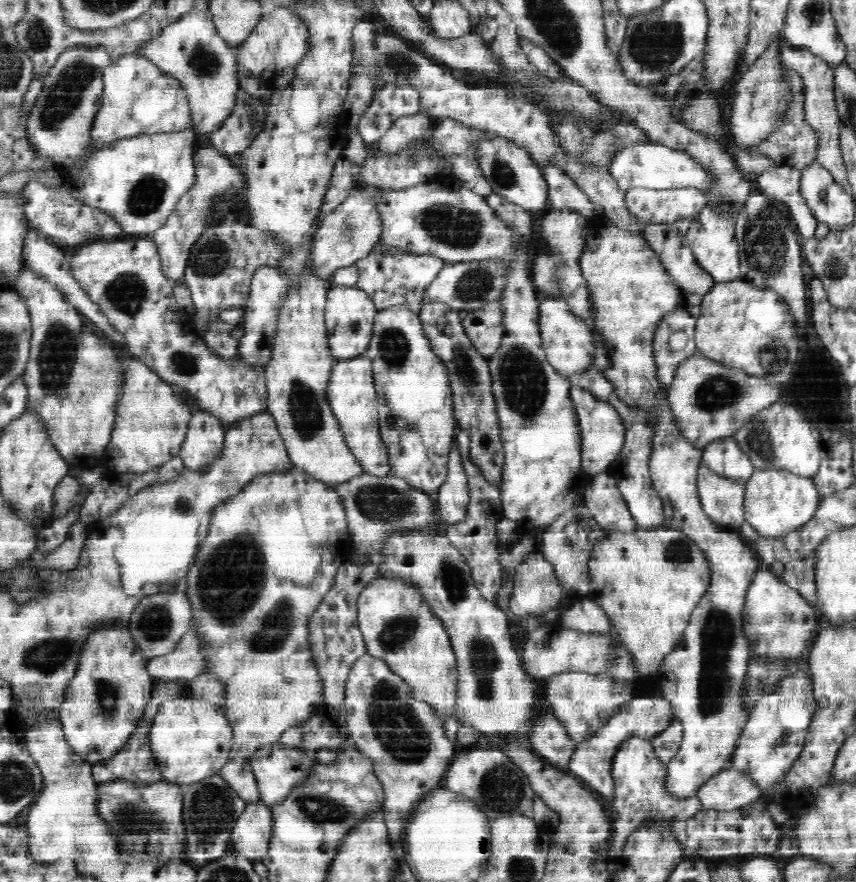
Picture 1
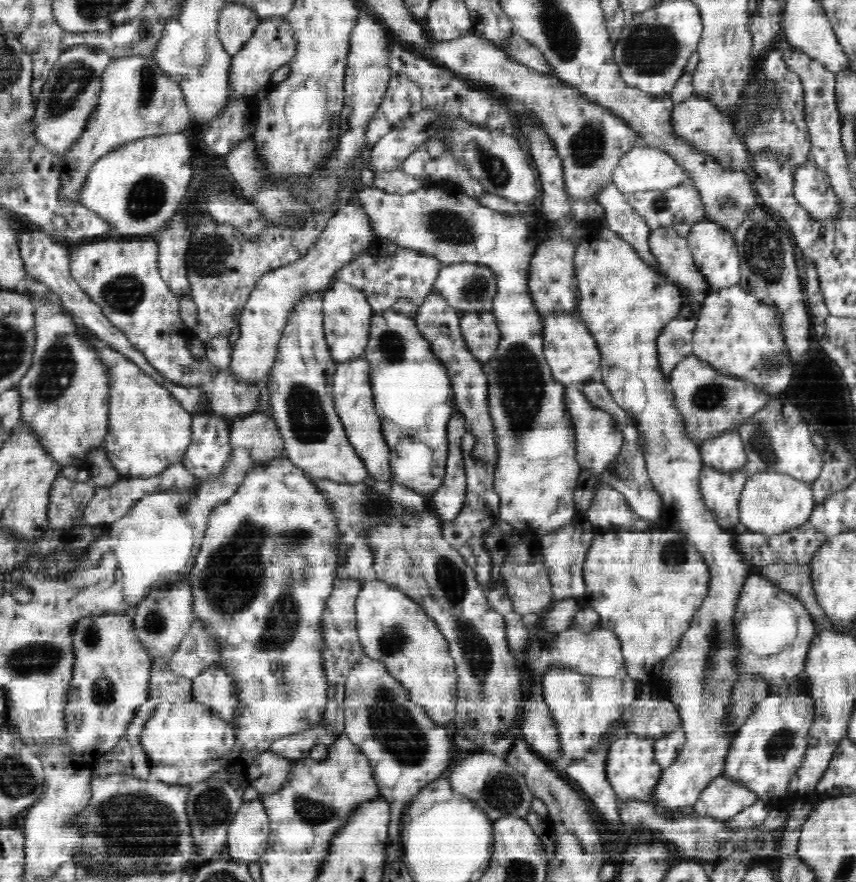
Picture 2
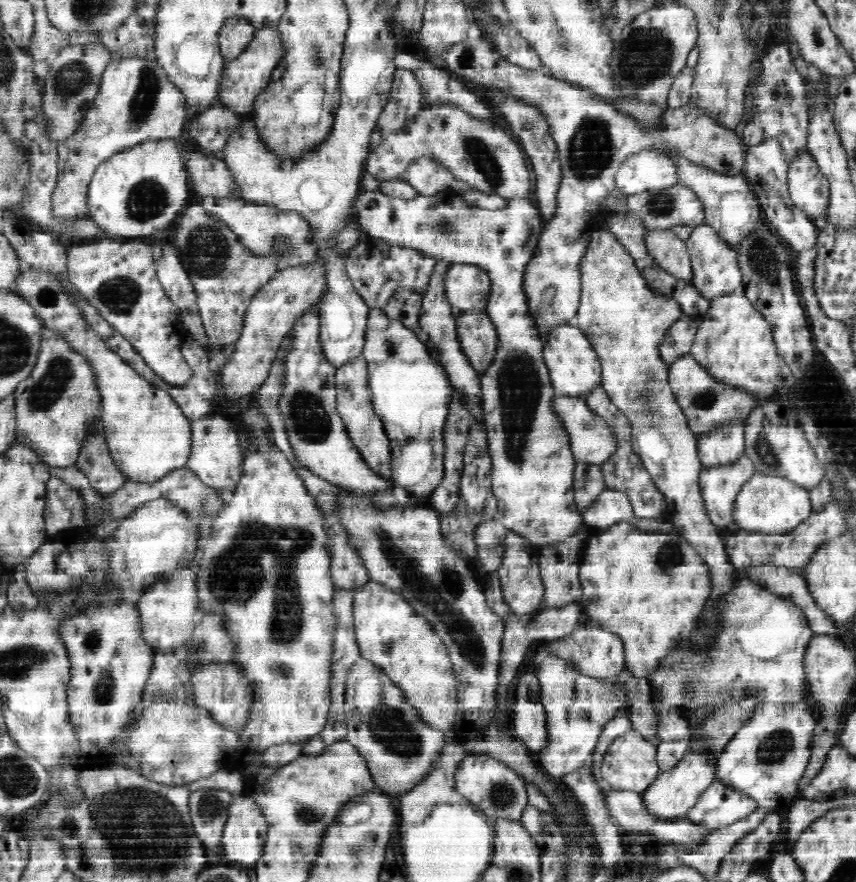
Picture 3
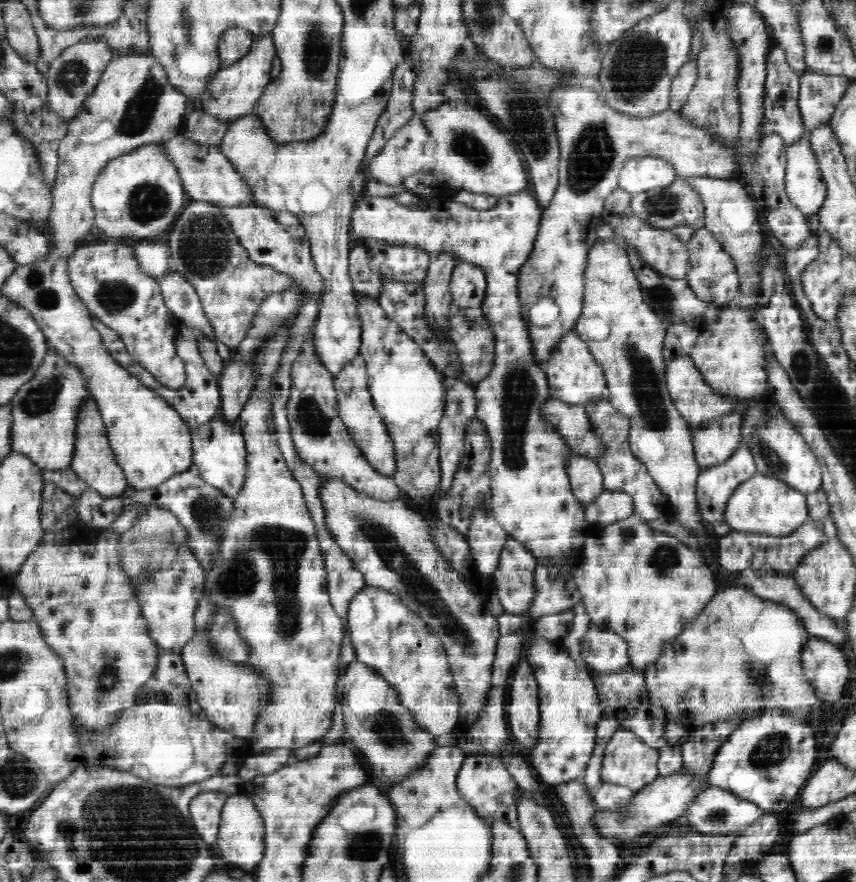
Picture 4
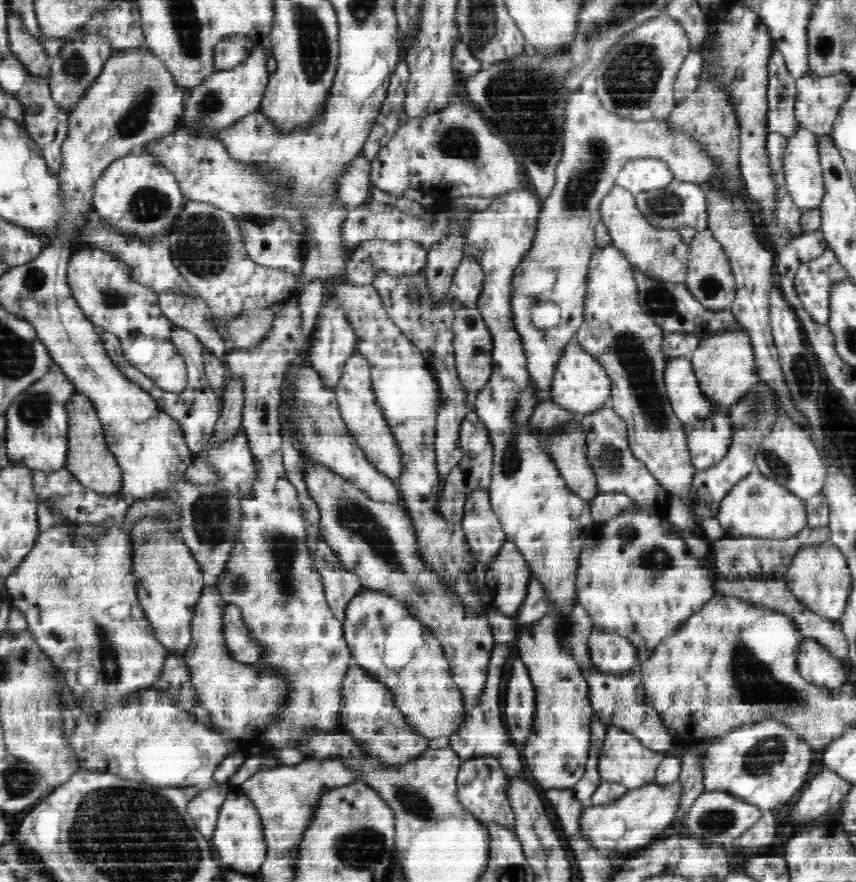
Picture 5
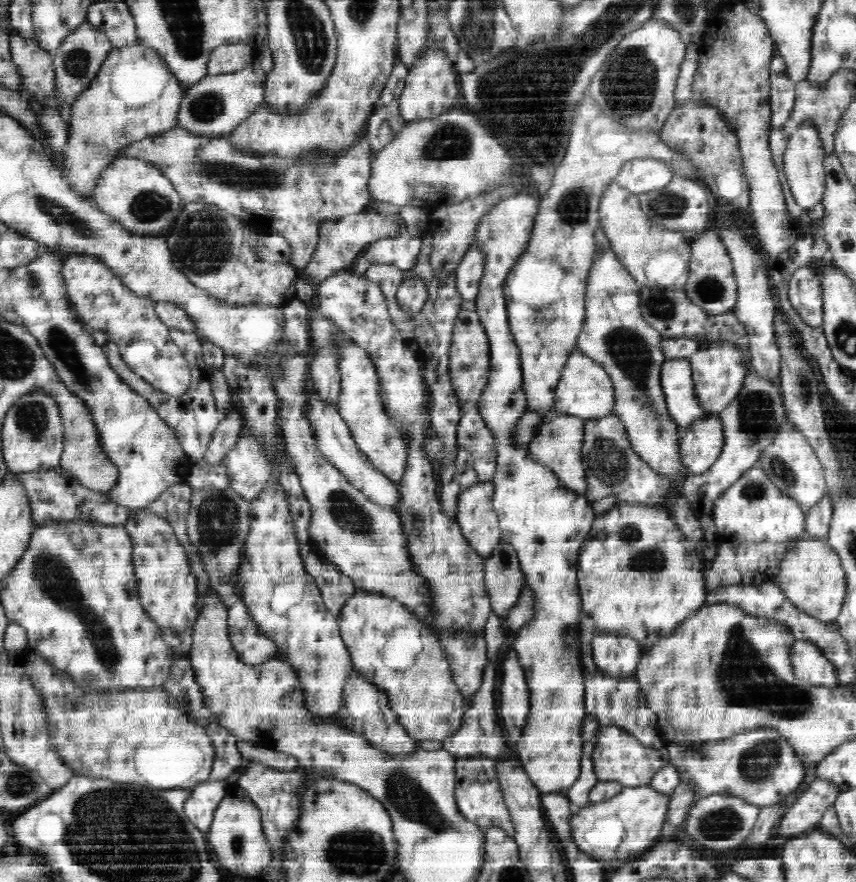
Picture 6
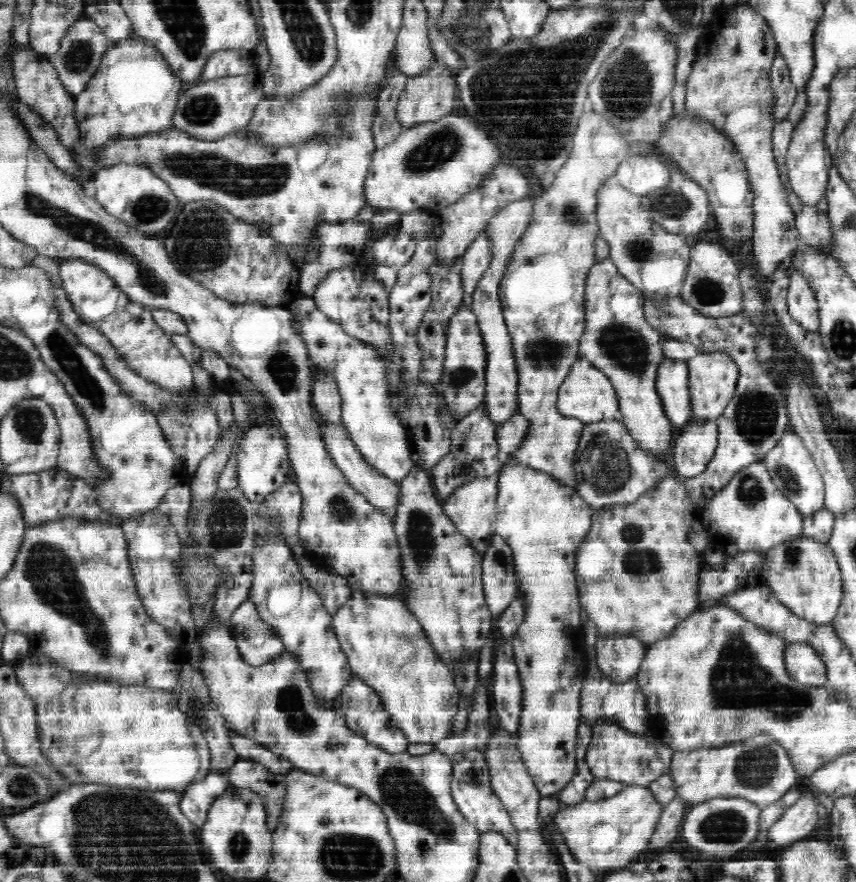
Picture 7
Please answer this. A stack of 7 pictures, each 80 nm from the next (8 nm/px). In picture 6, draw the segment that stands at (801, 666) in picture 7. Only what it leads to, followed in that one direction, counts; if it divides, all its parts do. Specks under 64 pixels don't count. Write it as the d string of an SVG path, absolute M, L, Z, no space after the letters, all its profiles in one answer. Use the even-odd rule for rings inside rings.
M799 640L792 645L792 669L798 679L807 680L815 686L826 686L830 688L840 686L839 670L832 667L826 655L820 651L815 643L810 641Z

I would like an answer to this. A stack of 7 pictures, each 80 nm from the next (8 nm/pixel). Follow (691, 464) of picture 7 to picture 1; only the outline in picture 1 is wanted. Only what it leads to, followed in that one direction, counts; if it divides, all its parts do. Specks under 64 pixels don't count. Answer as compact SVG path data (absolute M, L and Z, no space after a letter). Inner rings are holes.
M733 436L711 442L702 450L701 462L721 477L746 485L755 472L751 459L736 444Z

